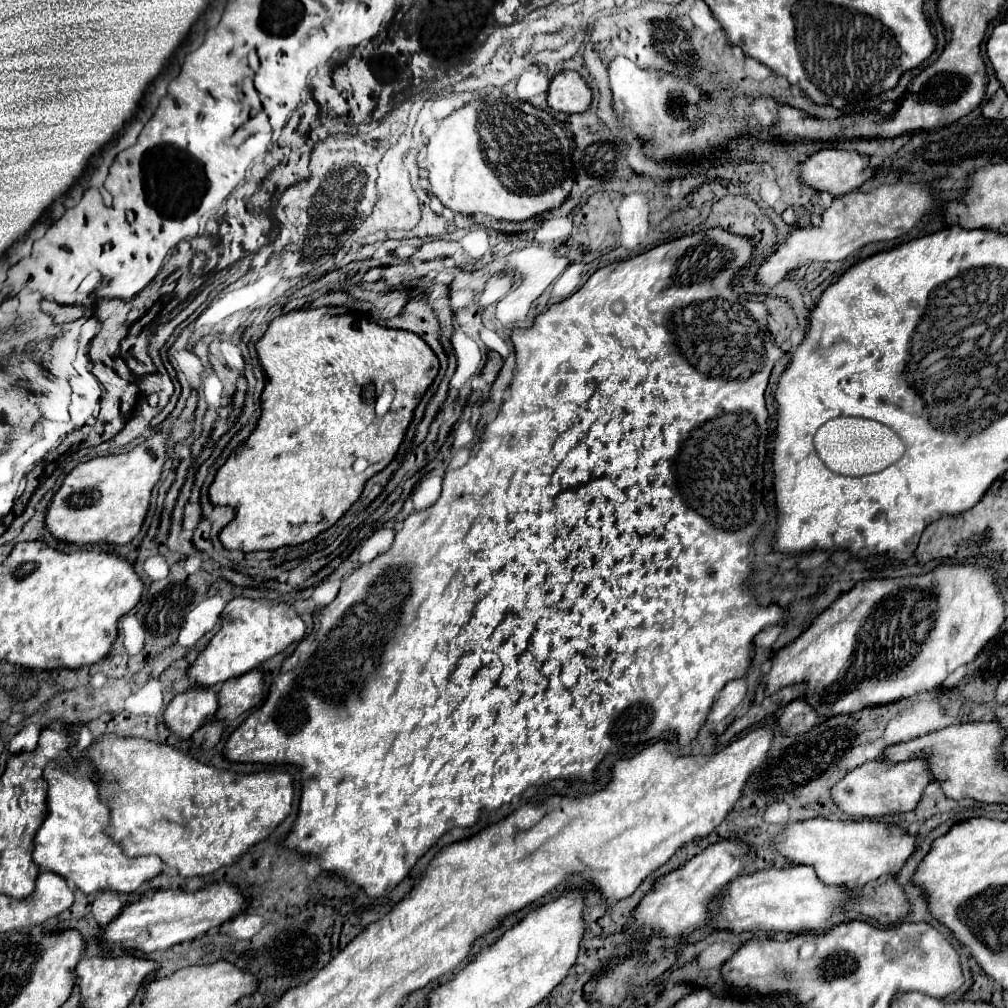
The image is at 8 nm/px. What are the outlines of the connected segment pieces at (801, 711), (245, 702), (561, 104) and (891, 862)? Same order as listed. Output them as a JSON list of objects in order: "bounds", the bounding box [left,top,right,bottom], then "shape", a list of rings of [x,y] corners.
[{"bounds":[779,699,821,735],"shape":[[[795,699],[793,703],[789,703],[783,709],[783,715],[779,719],[781,729],[787,735],[797,735],[797,733],[807,733],[813,727],[817,727],[821,723],[819,715],[815,713],[815,709],[805,701],[805,699]]]},{"bounds":[217,669,263,719],"shape":[[[253,669],[237,679],[229,679],[219,687],[219,693],[221,709],[217,711],[217,719],[237,719],[263,699],[263,671]]]},{"bounds":[547,71,591,113],"shape":[[[561,71],[547,91],[547,105],[561,113],[581,113],[591,103],[589,85],[575,71]]]},{"bounds":[775,817,915,889],"shape":[[[817,817],[789,825],[779,837],[775,837],[775,841],[781,855],[785,855],[791,863],[813,865],[821,881],[827,885],[849,885],[851,889],[861,889],[885,873],[897,873],[915,851],[913,835],[871,819],[829,821]]]}]

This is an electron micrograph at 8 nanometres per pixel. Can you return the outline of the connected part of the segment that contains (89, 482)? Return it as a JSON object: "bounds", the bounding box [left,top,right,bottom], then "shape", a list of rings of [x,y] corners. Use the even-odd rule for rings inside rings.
{"bounds":[45,433,169,545],"shape":[[[155,433],[129,453],[97,457],[77,465],[61,483],[47,505],[45,529],[59,541],[71,545],[127,545],[141,529],[151,489],[159,481],[165,463],[165,441],[169,433]]]}

